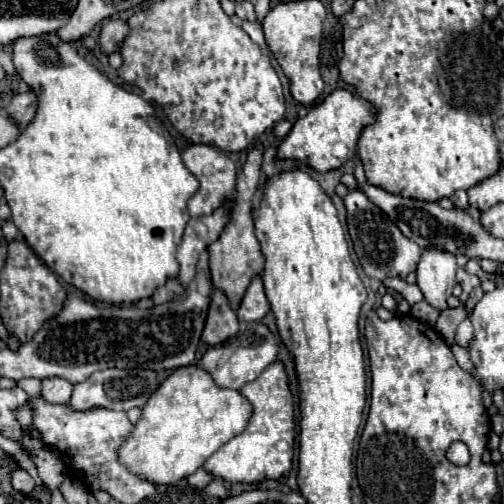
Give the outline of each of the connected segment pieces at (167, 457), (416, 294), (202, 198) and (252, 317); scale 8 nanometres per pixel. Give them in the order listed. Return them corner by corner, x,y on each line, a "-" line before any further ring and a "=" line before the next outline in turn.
187,365
175,369
149,397
141,411
141,419
133,425
133,433
125,437
125,445
117,451
121,457
121,465
125,465
131,473
145,477
145,481
153,481
153,485
173,485
173,481
181,481
195,473
223,443
227,443
233,435
239,435
251,417
251,403
235,389
219,389
211,375
197,365
=
393,279
393,291
399,291
407,299
409,305
413,305
413,303
423,299
421,289
415,283
407,283
405,279
=
189,145
183,153
183,163
185,167
199,179
201,187
199,191
189,199
187,209
191,217
201,217
201,215
211,215
217,207
221,207
221,203
225,201
225,197
233,197
235,195
235,183
237,183
237,169
235,163
227,157
227,153
213,149
211,145
=
255,277
251,281
251,285
247,287
247,293
241,301
237,315
241,321
261,321
269,311
271,311
271,307
265,297
265,291
263,291
263,281
261,281
261,277

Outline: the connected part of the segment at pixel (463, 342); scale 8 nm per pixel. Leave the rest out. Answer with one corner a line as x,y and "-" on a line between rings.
465,317
459,327
457,327
457,335
455,335
455,341
457,345
461,345
463,349
469,349
471,341
473,341
473,325
469,321
469,317

